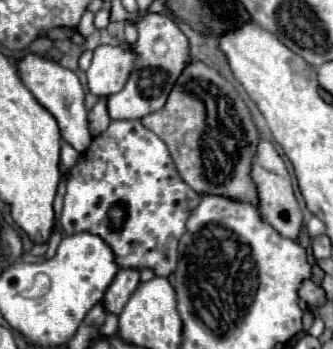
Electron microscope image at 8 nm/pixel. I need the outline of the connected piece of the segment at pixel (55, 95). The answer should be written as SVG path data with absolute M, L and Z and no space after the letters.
M26 53L18 63L16 63L22 81L26 87L32 91L32 95L56 117L62 139L68 141L78 153L86 151L86 147L92 143L90 131L88 131L88 113L84 107L84 89L80 85L80 79L76 77L74 71L58 65L54 59L46 59L38 53Z

